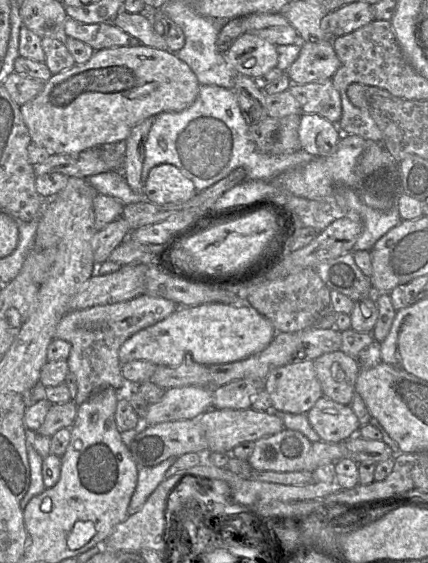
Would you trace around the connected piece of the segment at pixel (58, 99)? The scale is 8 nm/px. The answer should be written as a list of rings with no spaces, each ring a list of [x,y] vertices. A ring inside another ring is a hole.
[[[143,44],[134,47],[115,47],[97,50],[93,56],[84,64],[75,64],[73,67],[64,70],[51,78],[45,83],[45,86],[40,94],[38,94],[31,101],[25,103],[20,107],[20,112],[23,121],[29,131],[32,144],[46,149],[52,154],[73,154],[80,153],[88,149],[101,147],[117,142],[125,142],[131,130],[140,122],[147,118],[154,118],[162,112],[180,112],[189,107],[197,98],[200,88],[200,83],[191,68],[182,60],[180,60],[176,53],[169,50],[161,50],[149,47]]]

